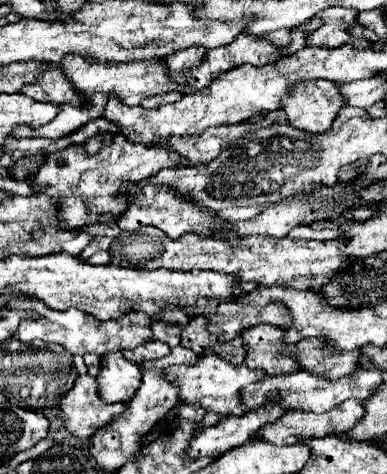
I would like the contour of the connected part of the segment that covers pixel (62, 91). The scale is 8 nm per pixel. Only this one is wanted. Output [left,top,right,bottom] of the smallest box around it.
[22,64,82,104]

